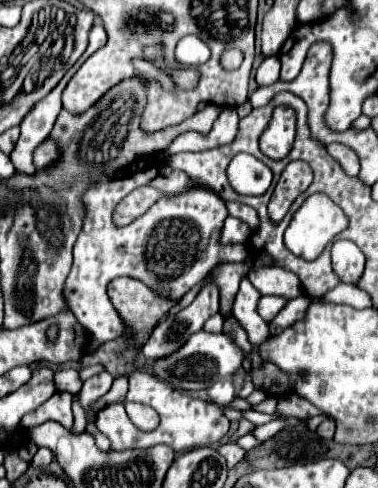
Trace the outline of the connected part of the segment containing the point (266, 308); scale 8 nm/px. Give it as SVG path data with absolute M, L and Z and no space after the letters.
M261 297L261 301L259 301L259 315L263 317L263 321L269 323L283 309L283 305L287 305L287 299L283 303L281 297Z

